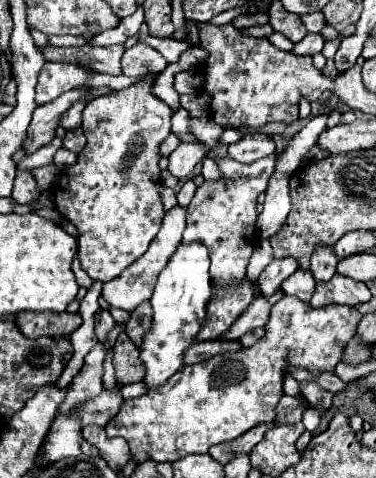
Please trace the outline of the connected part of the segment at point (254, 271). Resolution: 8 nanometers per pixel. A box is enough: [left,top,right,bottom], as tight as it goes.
[246,240,274,282]

